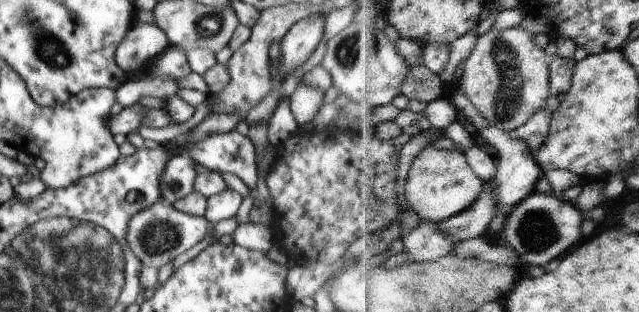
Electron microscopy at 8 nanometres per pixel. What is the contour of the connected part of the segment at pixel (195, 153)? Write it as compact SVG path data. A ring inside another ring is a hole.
M237 129L196 140L188 153L195 163L207 170L234 173L249 186L255 185L258 177L256 149L253 141Z

